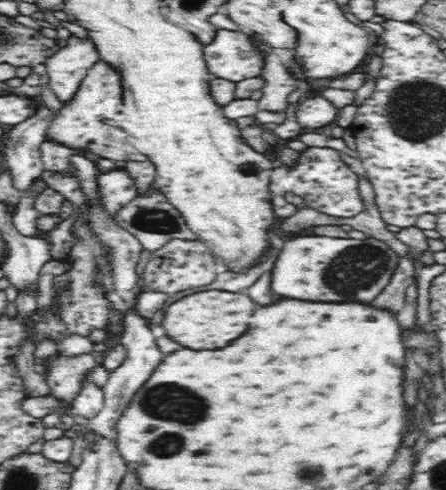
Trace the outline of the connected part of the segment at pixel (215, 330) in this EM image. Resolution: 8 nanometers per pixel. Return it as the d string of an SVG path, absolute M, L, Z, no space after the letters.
M223 290L195 292L189 296L183 296L181 300L165 308L163 328L169 338L173 338L185 348L195 348L195 350L223 348L249 328L249 320L257 308L259 306L249 296L243 296L243 294L233 294Z

